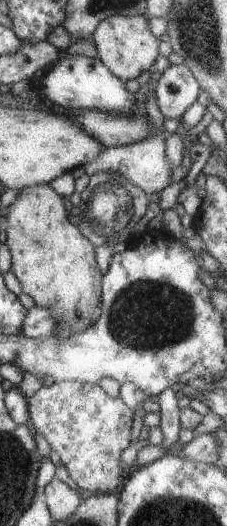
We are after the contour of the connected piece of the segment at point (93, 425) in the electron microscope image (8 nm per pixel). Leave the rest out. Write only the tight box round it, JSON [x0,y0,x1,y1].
[27,381,134,494]

